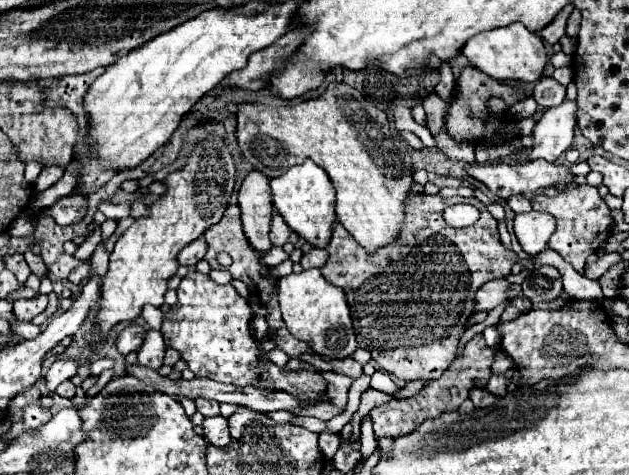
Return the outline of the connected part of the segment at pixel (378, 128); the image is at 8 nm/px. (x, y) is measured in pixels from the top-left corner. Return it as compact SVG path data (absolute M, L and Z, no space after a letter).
M331 84L323 96L291 108L241 104L237 112L237 140L243 156L267 178L285 174L291 166L303 164L305 158L323 166L337 190L337 218L355 242L365 248L365 252L377 252L379 248L399 240L405 220L405 204L413 184L413 158L409 154L409 144L397 132L391 132L387 114L355 88L347 84Z

